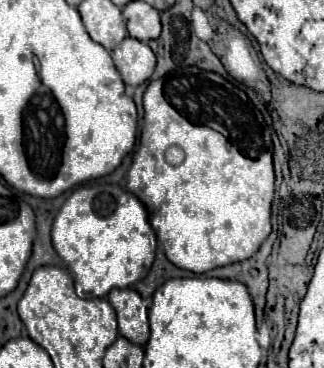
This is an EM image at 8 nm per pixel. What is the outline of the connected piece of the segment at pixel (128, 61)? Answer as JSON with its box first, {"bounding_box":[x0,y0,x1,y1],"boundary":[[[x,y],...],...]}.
{"bounding_box":[113,36,155,86],"boundary":[[[127,36],[113,52],[113,62],[125,84],[139,86],[143,84],[155,70],[155,54],[149,44]]]}

